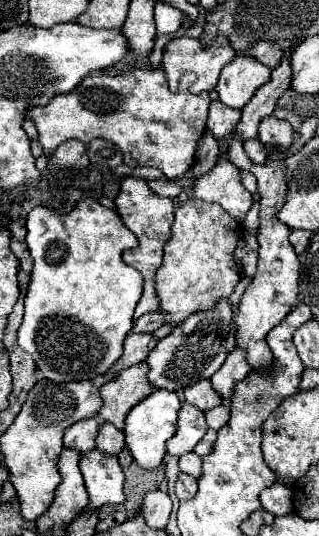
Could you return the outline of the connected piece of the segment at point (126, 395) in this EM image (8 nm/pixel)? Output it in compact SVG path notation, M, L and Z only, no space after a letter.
M141 362L133 368L123 370L121 376L117 376L117 380L111 380L101 386L103 406L97 412L99 424L107 422L119 430L125 428L125 416L129 414L129 410L155 390L149 386L147 372L147 364Z

